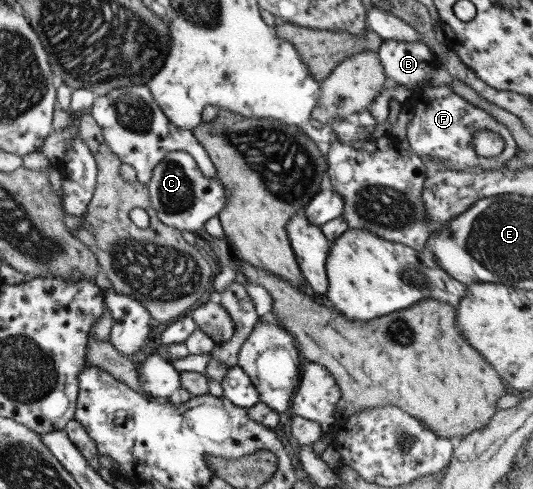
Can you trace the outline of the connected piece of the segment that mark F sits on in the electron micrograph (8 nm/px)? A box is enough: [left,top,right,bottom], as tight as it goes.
[406,86,517,171]

